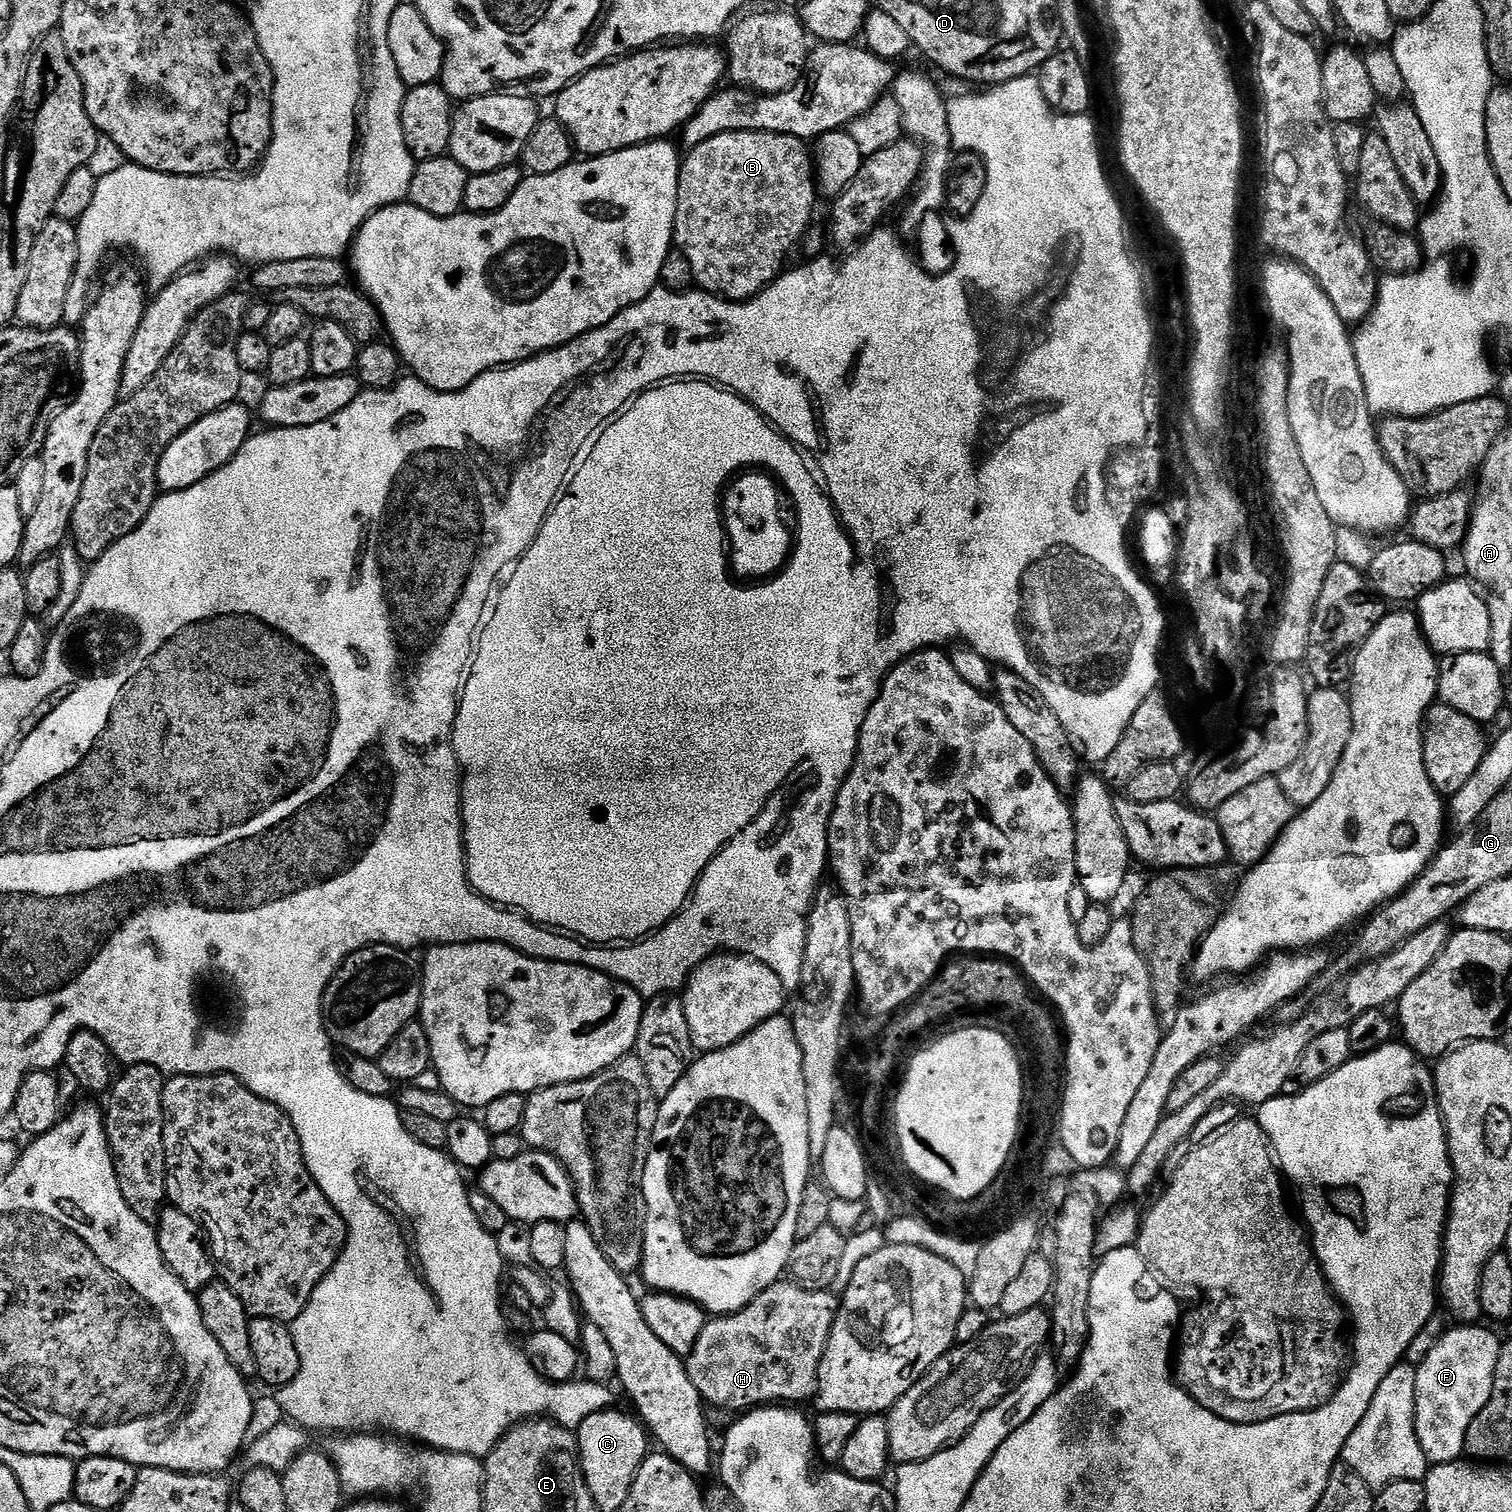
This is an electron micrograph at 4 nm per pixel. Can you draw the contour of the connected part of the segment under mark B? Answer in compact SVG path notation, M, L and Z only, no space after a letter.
M727 132L687 149L680 162L678 202L672 238L690 262L696 284L721 300L752 300L785 271L784 263L813 227L817 173L809 145L797 136L773 132Z

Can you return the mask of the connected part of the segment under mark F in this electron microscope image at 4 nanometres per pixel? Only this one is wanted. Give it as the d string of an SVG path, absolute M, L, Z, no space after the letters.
M1480 1326L1449 1327L1416 1369L1416 1433L1428 1463L1432 1466L1455 1464L1465 1455L1466 1430L1470 1430L1470 1422L1478 1418L1482 1406L1490 1402L1490 1394L1494 1390L1494 1370L1498 1366L1502 1340L1490 1329L1476 1327Z

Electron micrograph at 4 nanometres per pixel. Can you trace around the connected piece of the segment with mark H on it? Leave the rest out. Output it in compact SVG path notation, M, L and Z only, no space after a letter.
M777 1282L762 1290L742 1310L729 1316L712 1316L698 1334L694 1350L687 1356L690 1382L698 1390L705 1405L729 1408L732 1414L761 1406L776 1406L783 1402L788 1406L799 1405L799 1400L811 1401L816 1395L818 1366L830 1338L832 1324L836 1320L838 1296L835 1291L811 1292L794 1282Z

